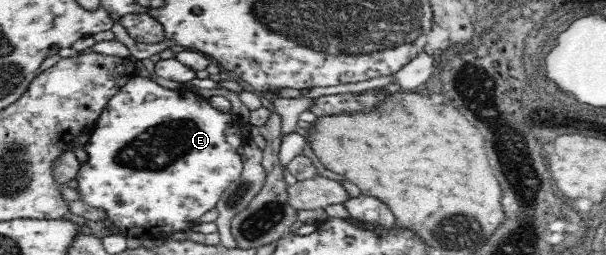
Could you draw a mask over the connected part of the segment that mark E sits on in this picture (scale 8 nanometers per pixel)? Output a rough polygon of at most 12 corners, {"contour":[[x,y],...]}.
{"contour":[[129,79],[76,181],[124,236],[216,208],[242,119]]}

